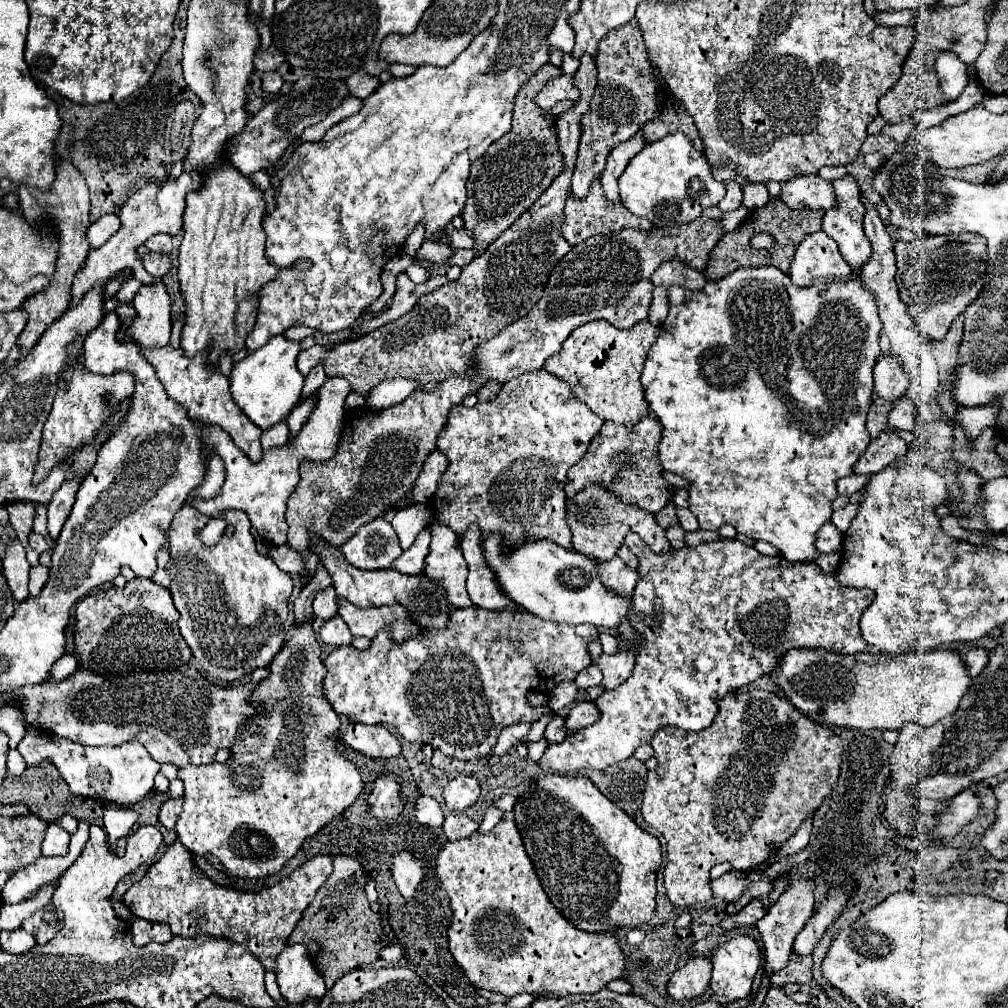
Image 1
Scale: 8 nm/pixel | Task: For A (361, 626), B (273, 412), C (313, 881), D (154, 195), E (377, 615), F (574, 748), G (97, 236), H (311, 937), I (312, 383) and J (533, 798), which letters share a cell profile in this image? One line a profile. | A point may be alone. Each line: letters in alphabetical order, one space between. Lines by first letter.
A E
B
C
D
F
G
H
I
J

